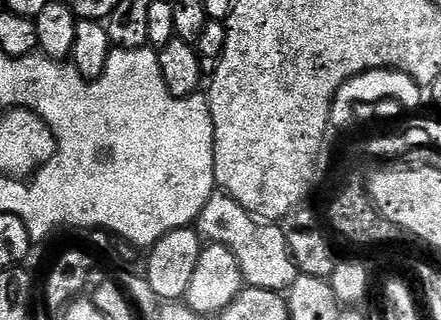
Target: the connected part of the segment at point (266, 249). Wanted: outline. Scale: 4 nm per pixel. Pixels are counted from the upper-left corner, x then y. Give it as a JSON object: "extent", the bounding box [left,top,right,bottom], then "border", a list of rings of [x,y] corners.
{"extent":[195,191,299,294],"border":[[[214,191],[213,196],[207,198],[207,206],[199,210],[195,227],[202,241],[227,246],[227,250],[235,254],[235,262],[239,262],[241,279],[250,288],[285,294],[299,275],[295,258],[291,258],[291,250],[287,246],[287,238],[280,223],[266,222],[252,216],[246,208],[239,206],[239,202],[235,202],[235,198],[231,198],[223,191]]]}

